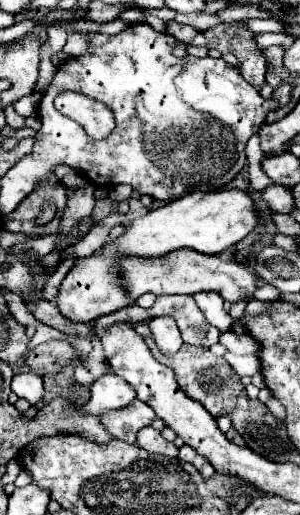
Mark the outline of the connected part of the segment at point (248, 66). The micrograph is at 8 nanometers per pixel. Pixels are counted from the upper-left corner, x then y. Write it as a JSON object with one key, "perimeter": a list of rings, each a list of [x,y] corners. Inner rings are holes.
{"perimeter":[[[219,24],[219,26],[205,30],[205,36],[211,40],[209,48],[219,50],[221,54],[231,52],[239,60],[239,72],[243,80],[247,80],[251,86],[261,90],[261,86],[265,84],[267,64],[257,44],[253,42],[251,30],[241,28],[241,26]]]}

